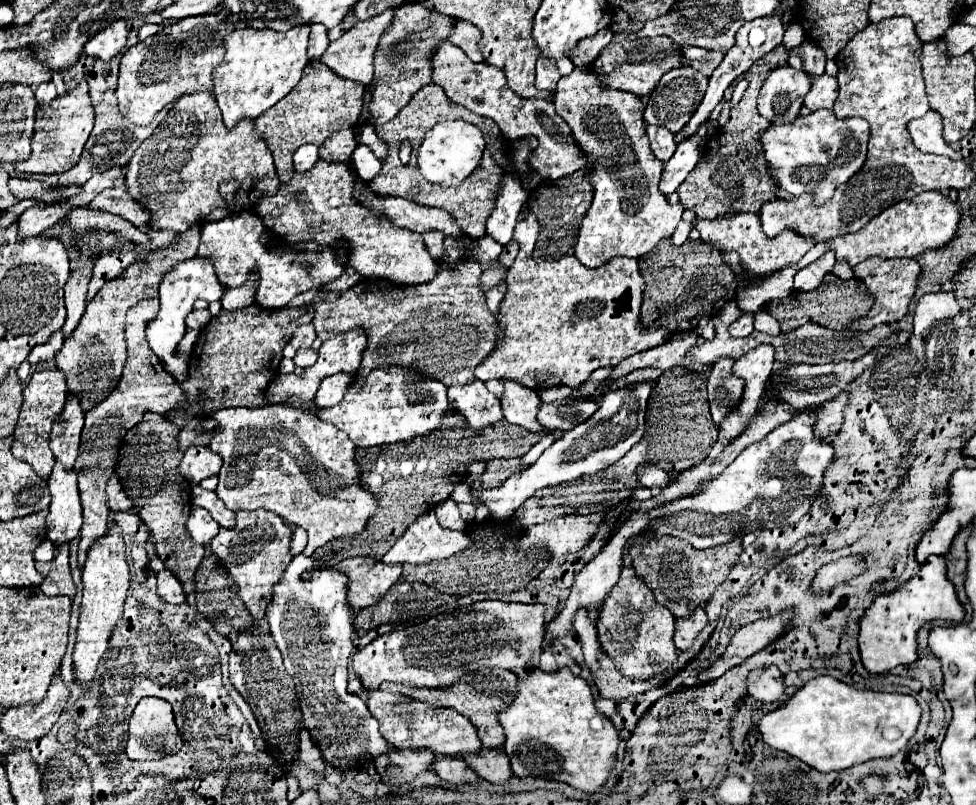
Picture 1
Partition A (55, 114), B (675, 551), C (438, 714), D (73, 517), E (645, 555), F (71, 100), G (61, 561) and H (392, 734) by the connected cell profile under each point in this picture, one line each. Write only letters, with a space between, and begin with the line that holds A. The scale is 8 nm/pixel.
A F
B E
C H
D
G

